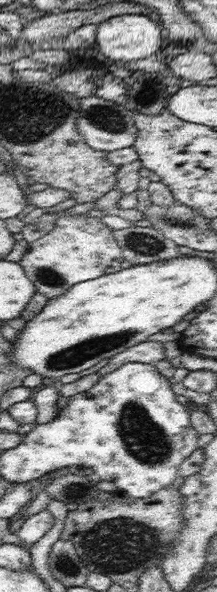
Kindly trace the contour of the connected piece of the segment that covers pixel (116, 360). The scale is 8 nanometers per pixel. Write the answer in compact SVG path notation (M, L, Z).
M145 340L109 358L109 362L104 367L101 367L97 373L100 377L103 377L126 363L141 362L155 364L165 358L163 343Z

